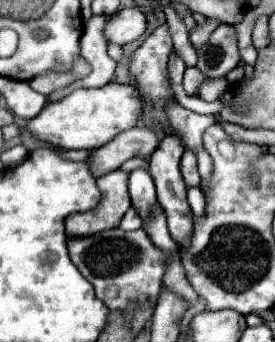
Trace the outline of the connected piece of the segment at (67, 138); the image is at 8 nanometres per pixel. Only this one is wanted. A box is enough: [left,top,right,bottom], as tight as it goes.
[27,83,143,149]

